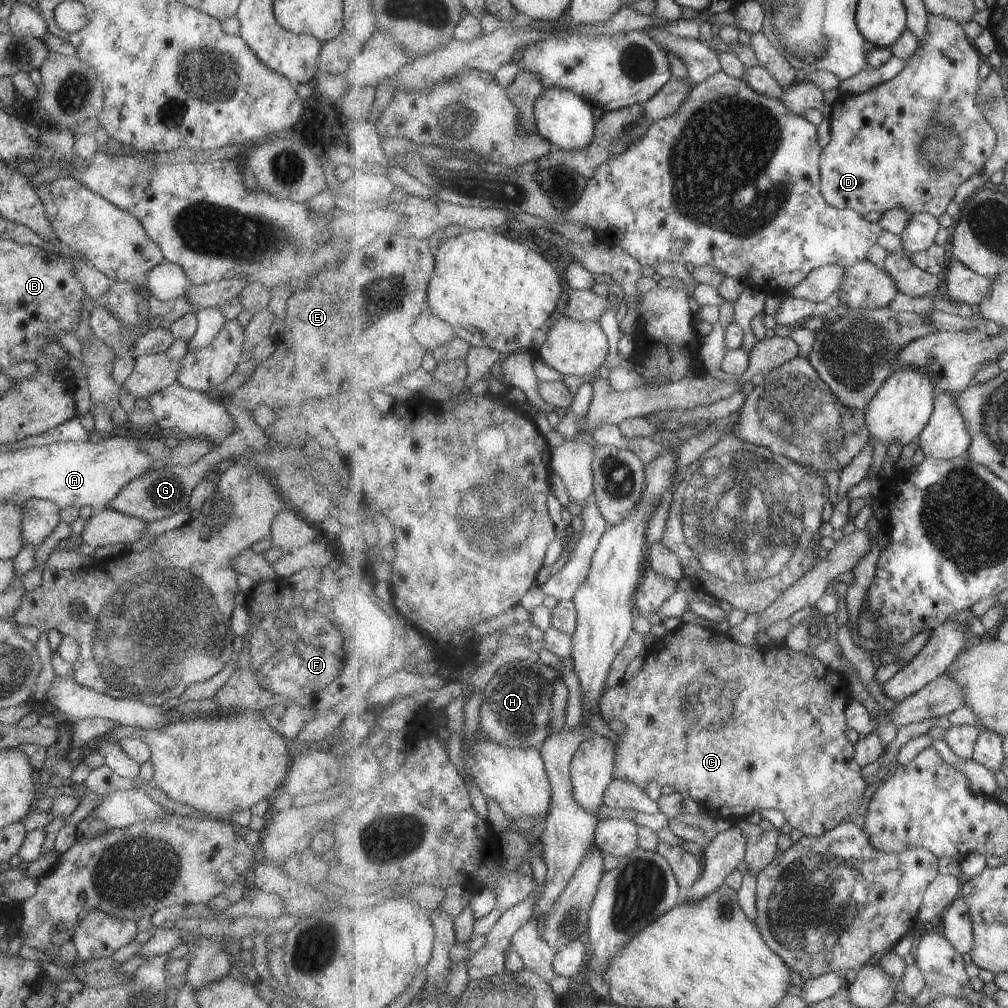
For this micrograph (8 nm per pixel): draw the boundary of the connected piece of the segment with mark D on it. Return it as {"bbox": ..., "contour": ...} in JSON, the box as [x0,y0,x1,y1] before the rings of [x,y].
{"bbox":[822,14,999,217],"contour":[[[931,14],[928,32],[928,36],[921,42],[921,47],[909,60],[909,65],[902,74],[869,89],[863,94],[841,94],[827,112],[833,124],[833,139],[828,146],[825,146],[822,169],[823,193],[830,204],[841,209],[854,209],[860,211],[863,215],[874,212],[874,210],[886,214],[896,207],[904,207],[911,212],[911,216],[916,213],[932,213],[937,217],[942,216],[942,214],[948,212],[948,207],[951,206],[951,202],[958,192],[958,186],[962,186],[974,174],[985,171],[988,160],[995,154],[996,147],[999,144],[999,134],[996,132],[995,126],[988,120],[979,102],[979,90],[983,87],[984,81],[978,76],[980,76],[980,66],[985,61],[984,56],[976,47],[974,41],[966,34],[963,24],[960,24],[960,21],[956,19],[946,15]]]}

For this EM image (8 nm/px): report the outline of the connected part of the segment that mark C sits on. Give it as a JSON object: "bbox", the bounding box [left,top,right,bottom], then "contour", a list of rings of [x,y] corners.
{"bbox":[601,623,870,837],"contour":[[[683,623],[682,626],[675,630],[674,632],[666,632],[661,633],[658,640],[650,646],[647,651],[647,657],[644,664],[644,668],[641,670],[641,673],[634,677],[633,679],[626,681],[624,680],[618,686],[607,690],[606,694],[603,696],[603,700],[601,702],[601,710],[602,710],[602,719],[606,722],[608,726],[611,726],[612,722],[616,719],[622,719],[629,728],[629,731],[626,735],[620,736],[620,747],[617,750],[617,774],[616,779],[628,779],[629,781],[634,781],[636,784],[639,784],[642,788],[649,787],[650,783],[658,783],[662,786],[672,786],[676,790],[676,792],[682,793],[684,796],[695,798],[707,812],[712,812],[714,815],[720,816],[724,815],[726,817],[734,817],[736,821],[743,822],[747,816],[750,816],[753,812],[763,811],[763,810],[772,810],[772,808],[778,809],[783,812],[784,816],[786,816],[786,820],[793,826],[794,829],[798,829],[804,836],[806,837],[819,837],[823,834],[826,834],[829,830],[840,826],[845,820],[846,816],[857,816],[858,810],[864,806],[864,796],[866,796],[866,790],[868,791],[868,787],[870,784],[866,781],[867,778],[864,778],[864,767],[860,764],[860,761],[856,758],[857,750],[855,744],[850,741],[848,738],[848,730],[850,730],[850,720],[848,716],[848,707],[850,706],[852,701],[851,697],[851,683],[848,677],[833,669],[831,666],[828,666],[820,657],[818,657],[813,652],[807,651],[797,651],[785,644],[783,646],[771,646],[768,645],[766,648],[766,654],[764,654],[763,646],[757,645],[755,647],[745,646],[742,644],[738,644],[735,642],[731,636],[729,636],[726,632],[721,632],[717,629],[709,629],[704,628],[704,626],[700,626],[698,624],[693,623]]]}

